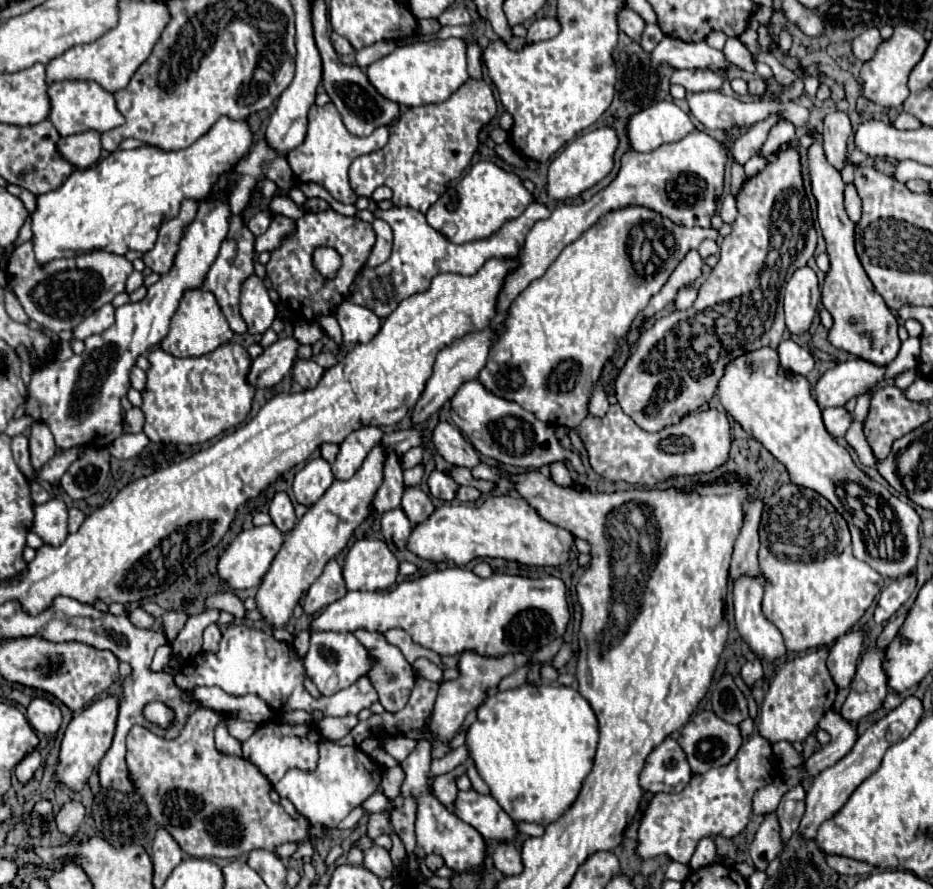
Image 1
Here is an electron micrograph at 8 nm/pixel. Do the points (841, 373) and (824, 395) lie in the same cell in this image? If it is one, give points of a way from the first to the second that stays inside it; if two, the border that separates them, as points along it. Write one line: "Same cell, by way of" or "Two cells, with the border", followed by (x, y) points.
Same cell, by way of (829, 383)

